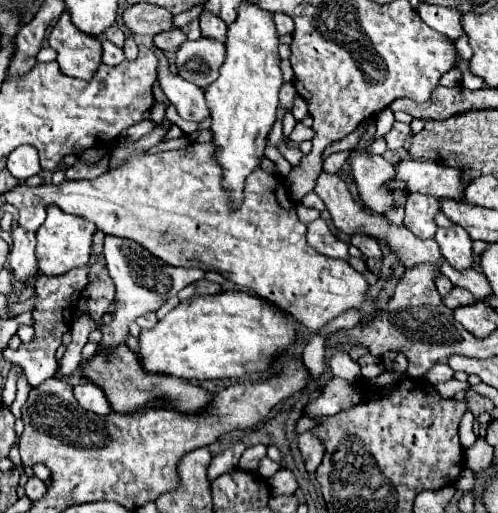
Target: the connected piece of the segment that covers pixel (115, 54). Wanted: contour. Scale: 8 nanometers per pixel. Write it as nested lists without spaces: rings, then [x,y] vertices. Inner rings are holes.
[[[102,39],[102,47],[104,47],[102,61],[104,61],[106,65],[116,65],[116,63],[122,63],[122,61],[124,61],[124,51],[122,51],[122,47],[114,45],[114,43],[108,41],[108,39]]]

